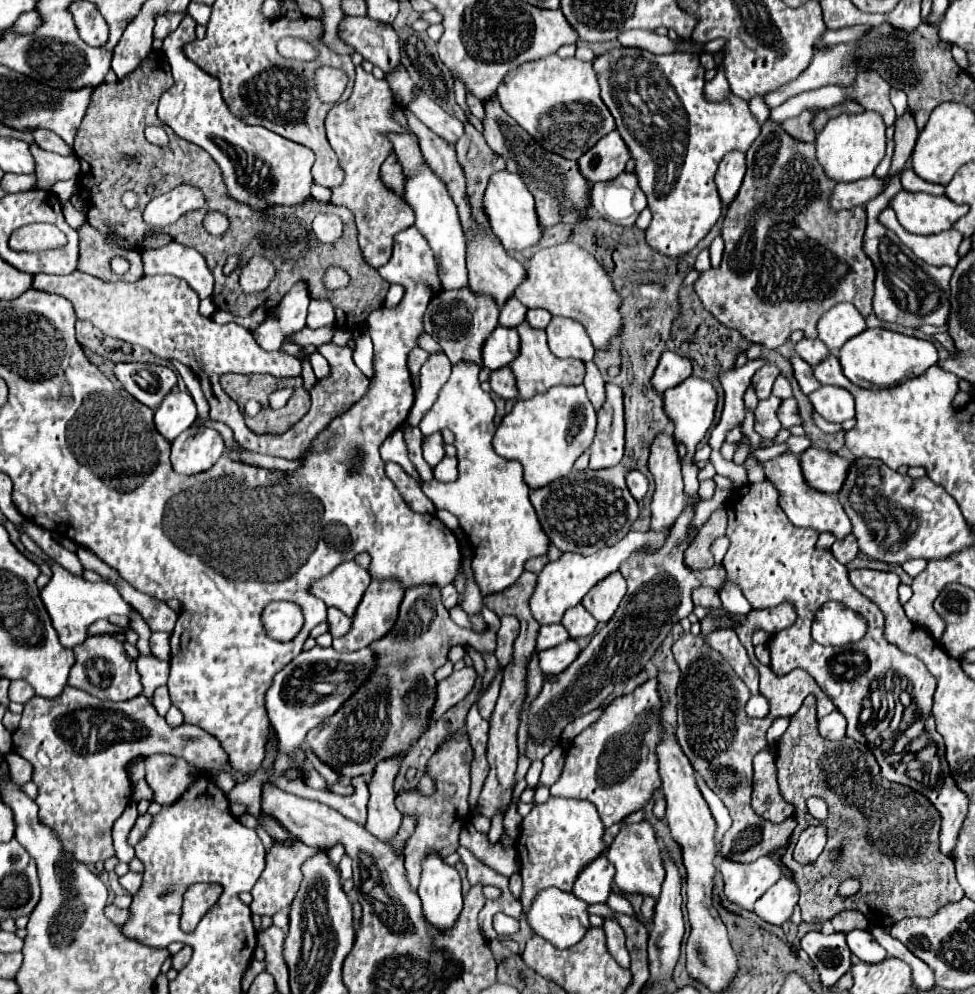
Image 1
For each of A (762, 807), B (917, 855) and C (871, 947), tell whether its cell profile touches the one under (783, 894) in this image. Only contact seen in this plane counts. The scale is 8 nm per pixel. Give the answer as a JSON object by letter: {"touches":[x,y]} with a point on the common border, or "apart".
{"A":"apart","B":{"touches":[796,885]},"C":"apart"}

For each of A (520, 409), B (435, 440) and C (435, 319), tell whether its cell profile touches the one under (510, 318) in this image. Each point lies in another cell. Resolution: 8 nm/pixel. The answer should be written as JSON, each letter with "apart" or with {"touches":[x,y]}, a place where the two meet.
{"A":"apart","B":"apart","C":{"touches":[498,315]}}

